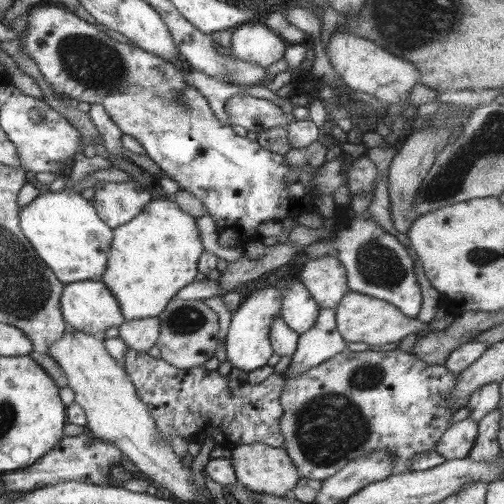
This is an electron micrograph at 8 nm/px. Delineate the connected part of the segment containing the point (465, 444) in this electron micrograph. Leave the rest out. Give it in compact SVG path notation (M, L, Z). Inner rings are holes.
M471 418L460 420L447 428L435 451L448 460L466 458L473 449L476 436L478 423Z

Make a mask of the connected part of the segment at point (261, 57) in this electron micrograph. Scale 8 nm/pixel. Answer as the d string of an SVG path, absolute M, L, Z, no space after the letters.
M263 22L244 23L232 30L230 50L244 62L252 62L264 68L278 63L286 44L280 35Z

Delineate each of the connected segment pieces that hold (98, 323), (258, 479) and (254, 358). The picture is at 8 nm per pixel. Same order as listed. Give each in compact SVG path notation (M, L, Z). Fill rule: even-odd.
M85 280L67 284L61 295L60 304L62 304L64 320L76 331L89 335L99 336L106 329L112 328L112 326L120 327L126 321L119 301L103 280Z
M262 443L238 445L231 447L229 459L234 467L237 483L254 492L287 496L294 490L301 478L299 469L296 468L284 447L274 448L272 445Z
M265 287L255 291L243 299L241 304L231 317L230 328L226 335L226 356L231 362L232 368L239 368L246 372L262 368L268 364L274 352L271 344L270 332L272 324L281 316L281 296L283 288Z

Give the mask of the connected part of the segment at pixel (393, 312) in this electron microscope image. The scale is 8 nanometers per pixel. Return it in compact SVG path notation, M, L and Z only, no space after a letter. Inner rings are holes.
M351 290L347 292L344 299L340 300L339 306L335 307L335 319L337 329L348 342L364 342L369 346L400 342L408 334L420 334L426 328L426 323L409 317L396 308L396 305Z

